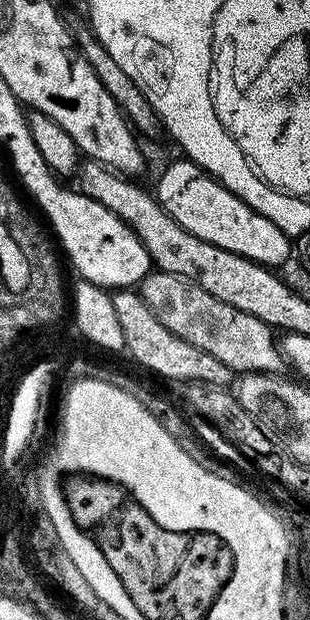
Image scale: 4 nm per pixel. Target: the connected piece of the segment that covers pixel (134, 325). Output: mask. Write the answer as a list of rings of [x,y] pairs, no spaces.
[[[117,290],[112,293],[115,315],[119,321],[119,326],[123,330],[125,339],[124,351],[133,355],[133,360],[137,364],[142,364],[149,372],[154,372],[157,376],[162,376],[165,380],[181,380],[180,382],[192,382],[194,384],[219,384],[228,385],[234,379],[234,372],[219,358],[212,354],[207,354],[207,350],[199,350],[199,346],[191,346],[191,342],[183,342],[179,334],[171,334],[155,314],[144,302],[135,290]]]

